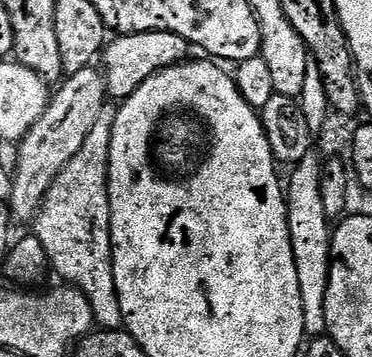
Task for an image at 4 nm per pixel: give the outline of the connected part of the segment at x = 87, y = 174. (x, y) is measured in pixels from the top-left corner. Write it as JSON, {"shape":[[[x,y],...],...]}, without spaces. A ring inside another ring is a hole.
{"shape":[[[114,102],[101,109],[93,133],[85,137],[81,153],[56,177],[43,199],[43,207],[33,223],[33,233],[45,245],[50,270],[60,275],[64,284],[76,287],[89,301],[96,324],[104,331],[123,327],[121,301],[113,275],[111,244],[111,202],[109,201],[109,161],[113,127],[119,107]]]}

